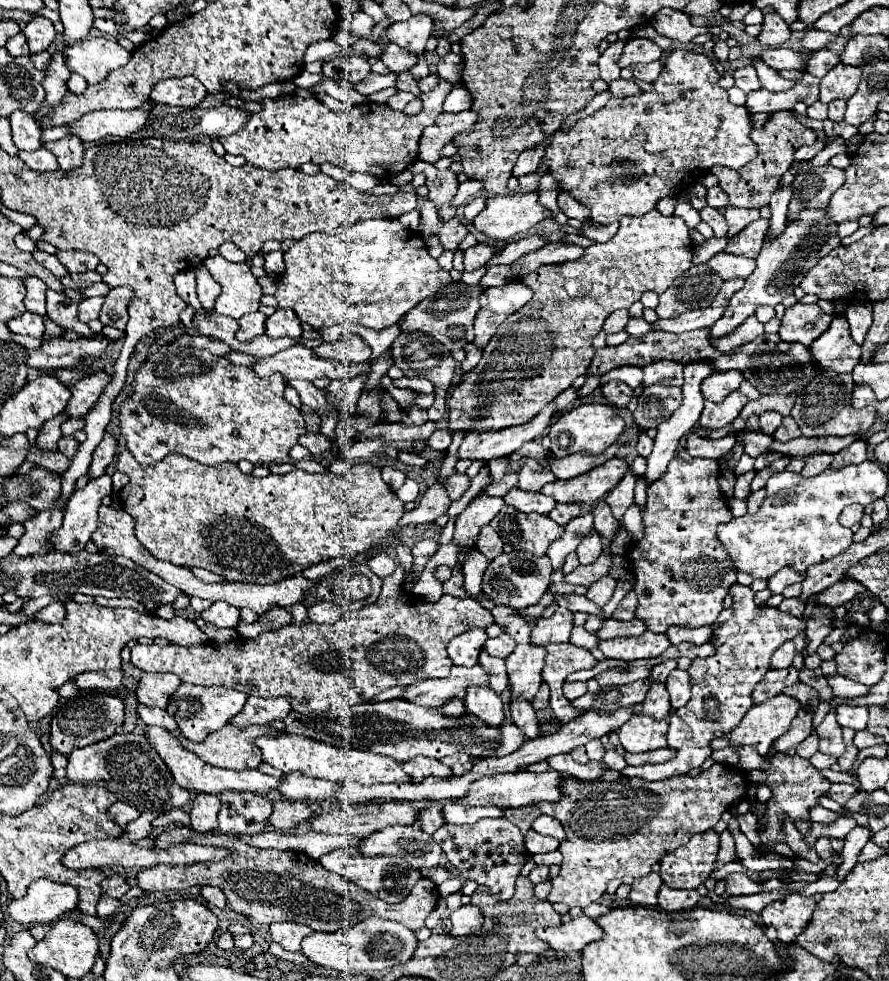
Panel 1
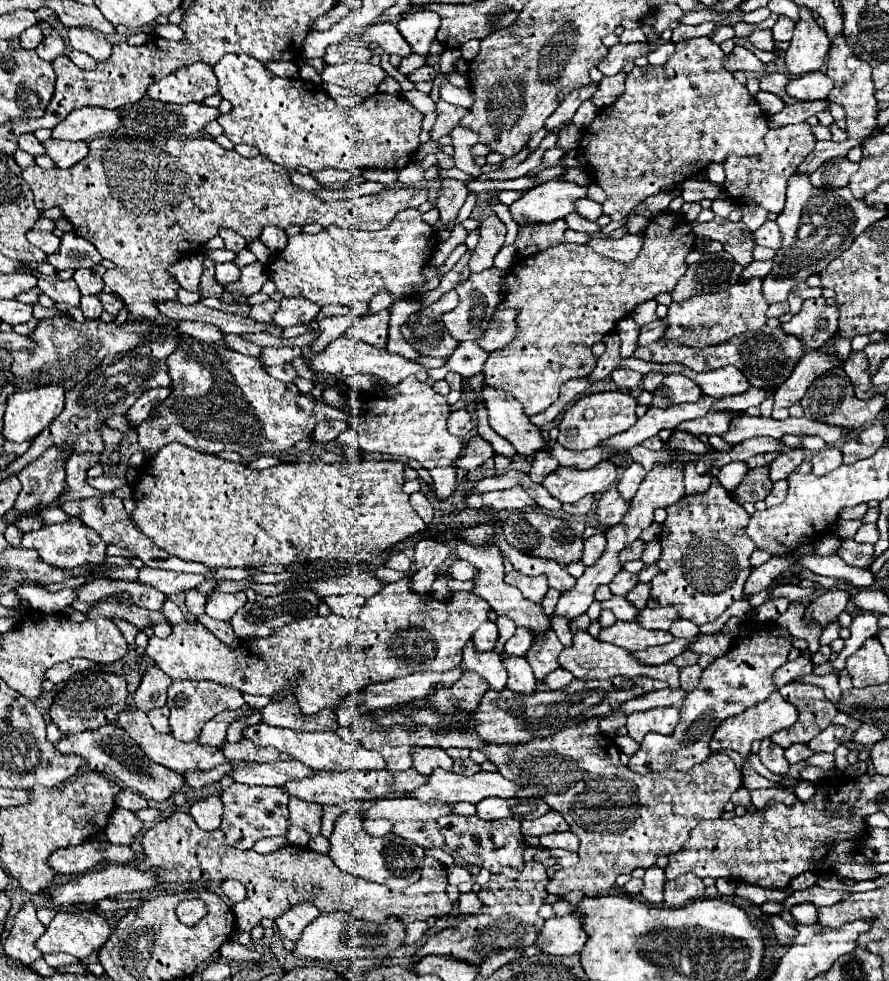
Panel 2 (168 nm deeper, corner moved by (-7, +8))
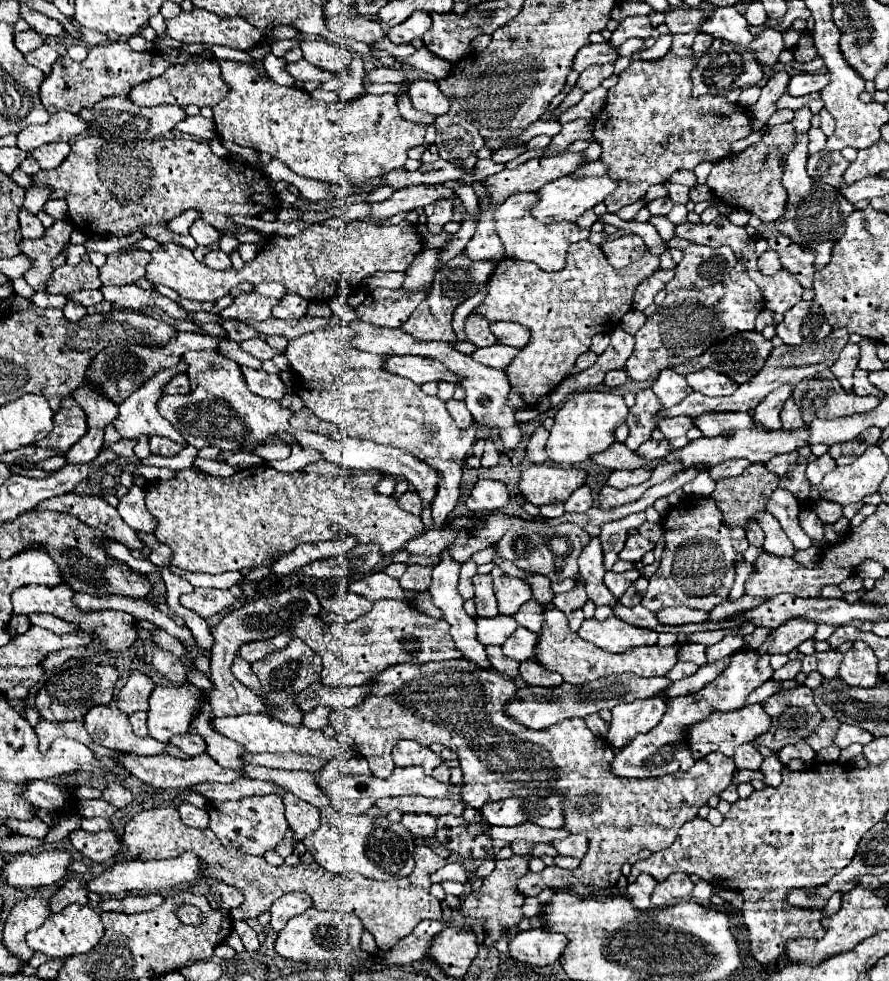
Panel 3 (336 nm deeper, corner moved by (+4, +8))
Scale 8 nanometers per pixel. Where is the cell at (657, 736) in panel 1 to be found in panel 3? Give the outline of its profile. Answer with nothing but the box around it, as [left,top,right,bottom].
[608,697,666,749]

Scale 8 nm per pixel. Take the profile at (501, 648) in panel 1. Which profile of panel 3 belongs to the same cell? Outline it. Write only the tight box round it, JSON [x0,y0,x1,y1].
[502,627,538,661]

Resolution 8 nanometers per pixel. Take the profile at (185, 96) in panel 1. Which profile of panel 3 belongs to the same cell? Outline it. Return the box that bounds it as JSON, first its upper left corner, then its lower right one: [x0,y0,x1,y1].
[130,59,230,107]

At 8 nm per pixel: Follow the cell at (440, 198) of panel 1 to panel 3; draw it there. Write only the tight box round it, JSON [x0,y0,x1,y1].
[424,201,454,235]

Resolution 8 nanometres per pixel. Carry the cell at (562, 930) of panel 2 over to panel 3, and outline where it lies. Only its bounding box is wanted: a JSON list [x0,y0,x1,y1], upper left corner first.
[510,929,566,965]

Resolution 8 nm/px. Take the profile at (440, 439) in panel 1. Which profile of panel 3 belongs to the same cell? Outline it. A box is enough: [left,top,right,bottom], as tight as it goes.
[446,399,472,429]

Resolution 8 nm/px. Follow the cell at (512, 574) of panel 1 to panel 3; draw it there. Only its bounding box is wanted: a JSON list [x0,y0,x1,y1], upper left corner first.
[494,577,532,615]

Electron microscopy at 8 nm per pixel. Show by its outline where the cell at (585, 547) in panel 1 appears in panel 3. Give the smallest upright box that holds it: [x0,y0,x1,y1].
[578,537,618,605]

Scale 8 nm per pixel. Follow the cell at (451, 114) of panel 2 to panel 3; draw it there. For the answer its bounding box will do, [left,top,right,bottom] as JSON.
[410,81,450,115]

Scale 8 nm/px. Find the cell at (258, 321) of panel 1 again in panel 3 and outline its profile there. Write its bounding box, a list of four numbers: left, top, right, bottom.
[220,291,280,321]

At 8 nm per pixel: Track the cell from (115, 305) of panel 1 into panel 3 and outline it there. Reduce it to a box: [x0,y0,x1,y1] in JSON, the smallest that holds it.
[66,291,104,307]

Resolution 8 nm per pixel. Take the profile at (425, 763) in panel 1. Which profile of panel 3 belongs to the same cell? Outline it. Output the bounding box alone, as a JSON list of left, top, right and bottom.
[392,741,442,775]

